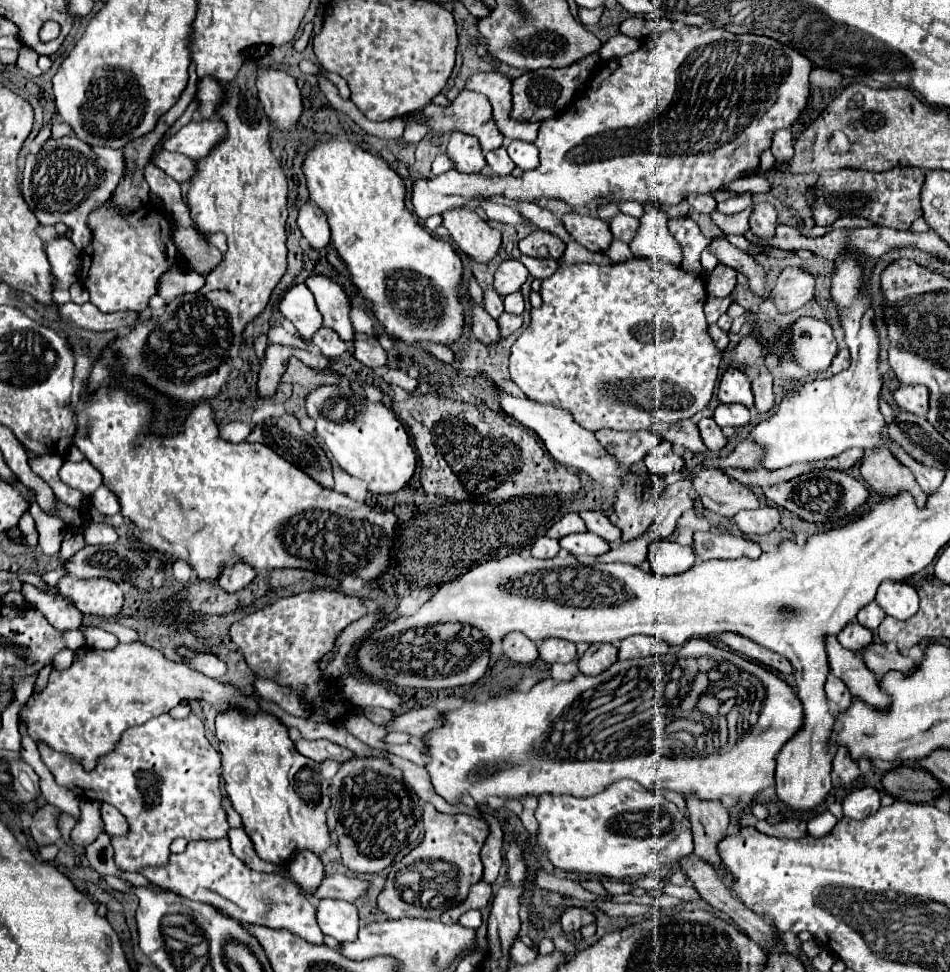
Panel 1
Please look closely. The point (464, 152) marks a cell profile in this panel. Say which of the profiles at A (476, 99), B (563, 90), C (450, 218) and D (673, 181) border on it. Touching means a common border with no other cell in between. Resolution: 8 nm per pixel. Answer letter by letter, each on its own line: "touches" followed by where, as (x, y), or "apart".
A: touches (471, 136)
B: apart
C: apart
D: touches (469, 173)

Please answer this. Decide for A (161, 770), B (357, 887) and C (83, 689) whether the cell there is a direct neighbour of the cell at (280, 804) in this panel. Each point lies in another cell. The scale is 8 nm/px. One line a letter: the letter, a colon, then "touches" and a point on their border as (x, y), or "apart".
A: touches (220, 762)
B: touches (318, 887)
C: touches (244, 710)

